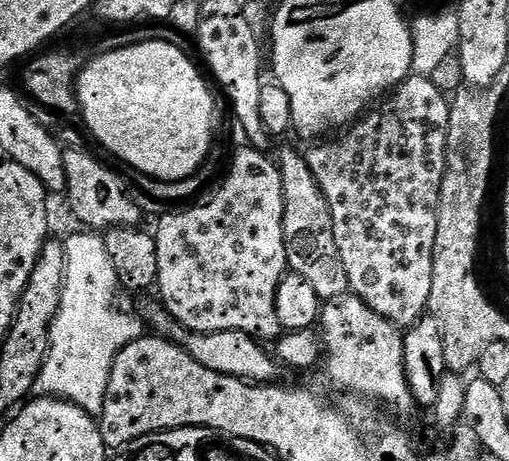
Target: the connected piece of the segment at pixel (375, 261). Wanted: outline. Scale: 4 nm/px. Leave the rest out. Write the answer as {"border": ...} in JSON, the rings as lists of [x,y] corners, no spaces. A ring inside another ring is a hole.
{"border":[[[412,73],[394,91],[390,92],[378,106],[368,110],[362,118],[350,124],[342,133],[336,134],[334,137],[324,138],[322,141],[312,142],[308,146],[311,148],[306,148],[305,151],[309,169],[313,173],[313,177],[317,177],[317,185],[321,189],[321,193],[325,193],[325,201],[331,210],[333,237],[337,237],[337,253],[341,253],[341,265],[345,265],[345,273],[349,277],[350,294],[356,295],[361,301],[365,301],[365,305],[369,305],[375,313],[381,313],[381,317],[385,317],[400,329],[412,327],[417,320],[428,314],[431,305],[433,245],[437,241],[437,217],[439,216],[441,185],[445,181],[445,173],[447,172],[447,130],[449,129],[450,112],[451,105],[444,91],[437,89],[437,85],[430,77]]]}

